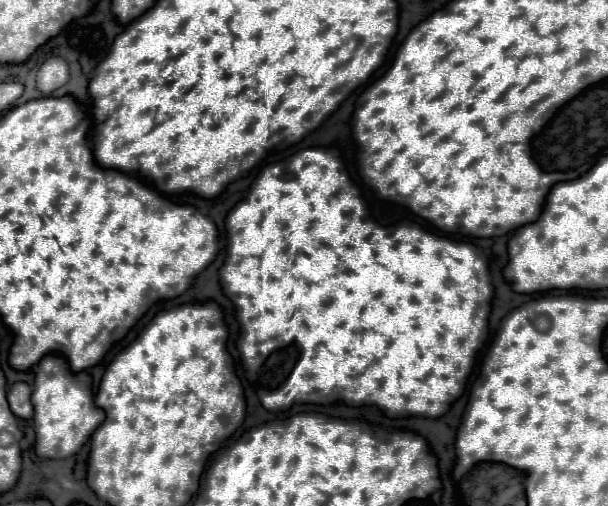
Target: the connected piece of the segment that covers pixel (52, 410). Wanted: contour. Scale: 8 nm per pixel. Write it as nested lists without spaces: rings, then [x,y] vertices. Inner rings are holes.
[[[50,352],[38,362],[32,404],[36,422],[36,454],[44,458],[66,458],[76,454],[106,416],[104,410],[94,404],[92,376],[88,372],[72,372],[68,358],[60,352]]]

